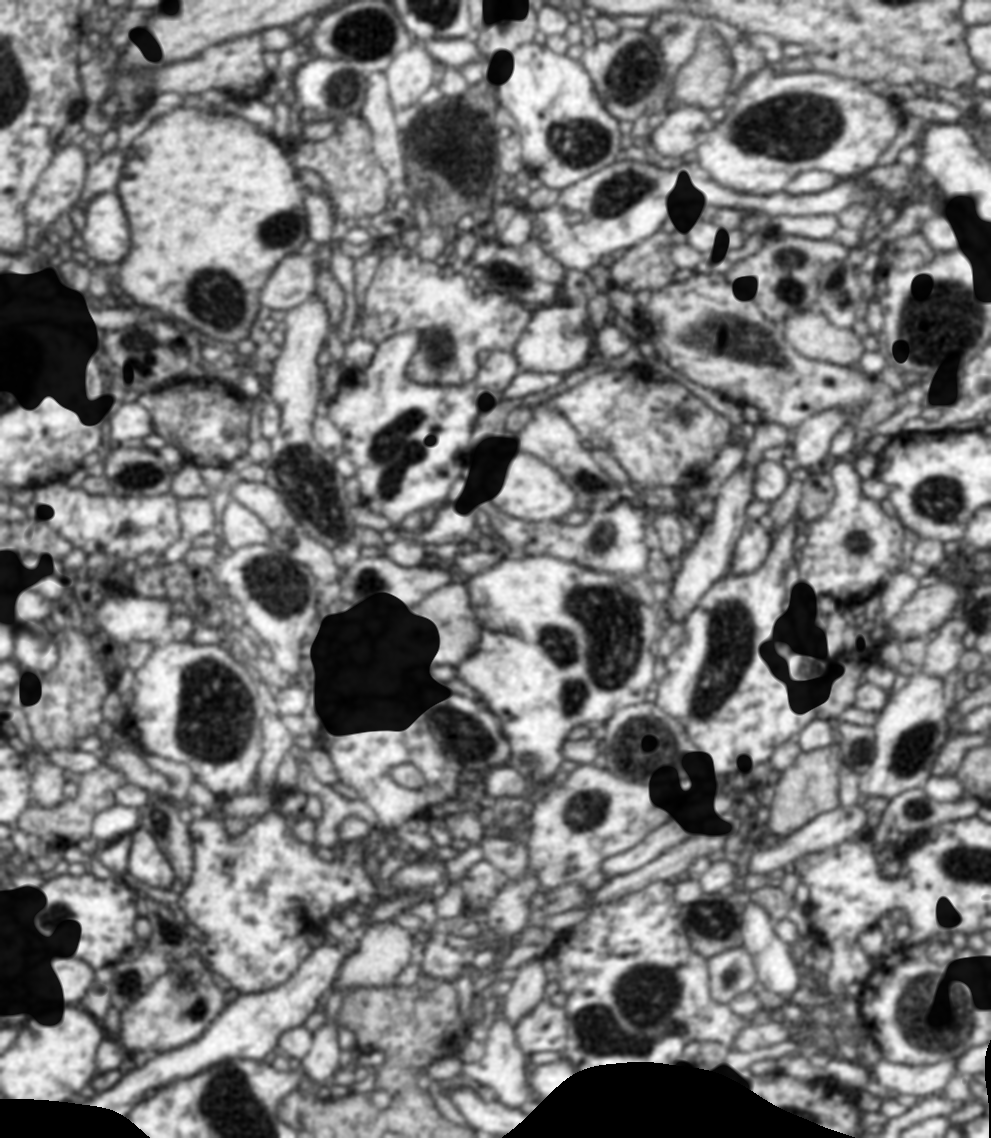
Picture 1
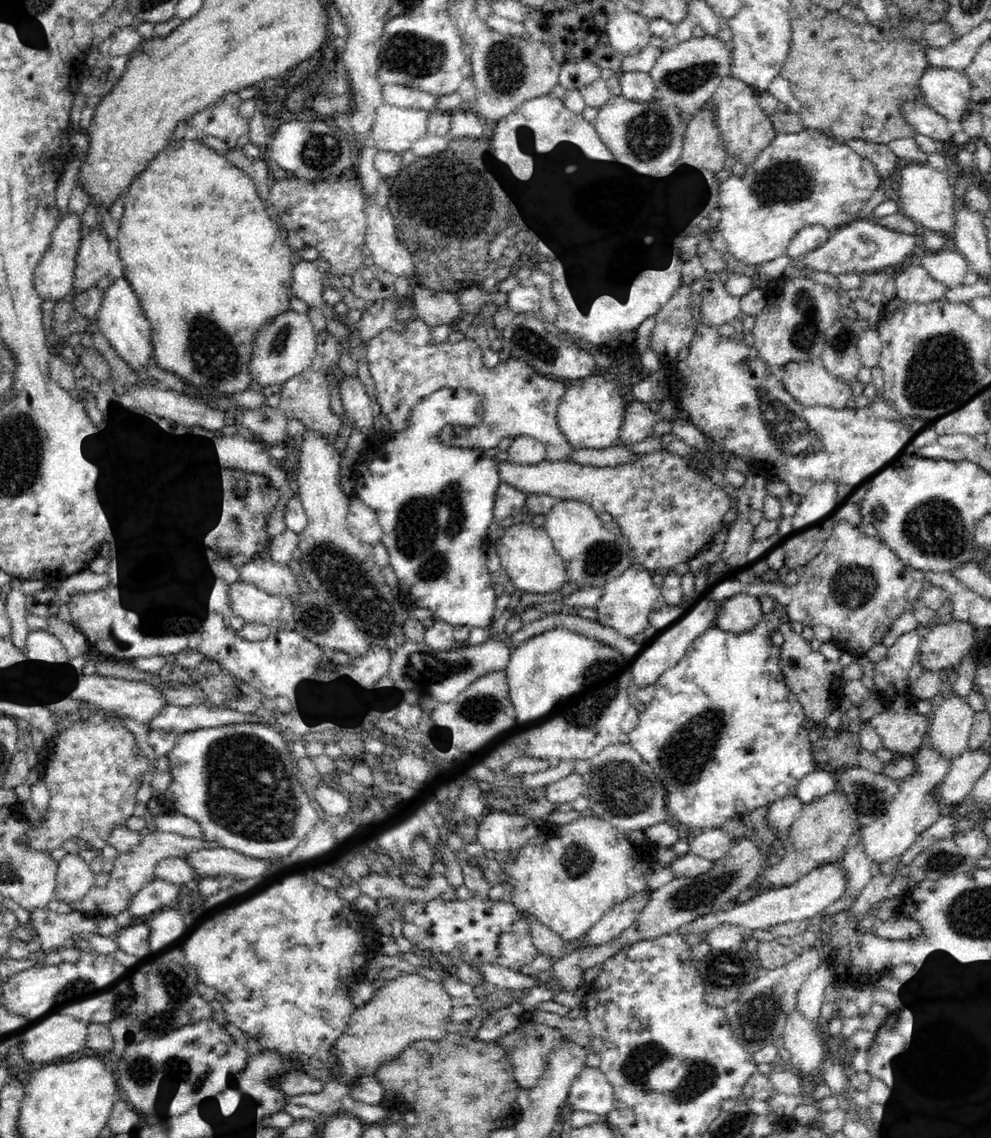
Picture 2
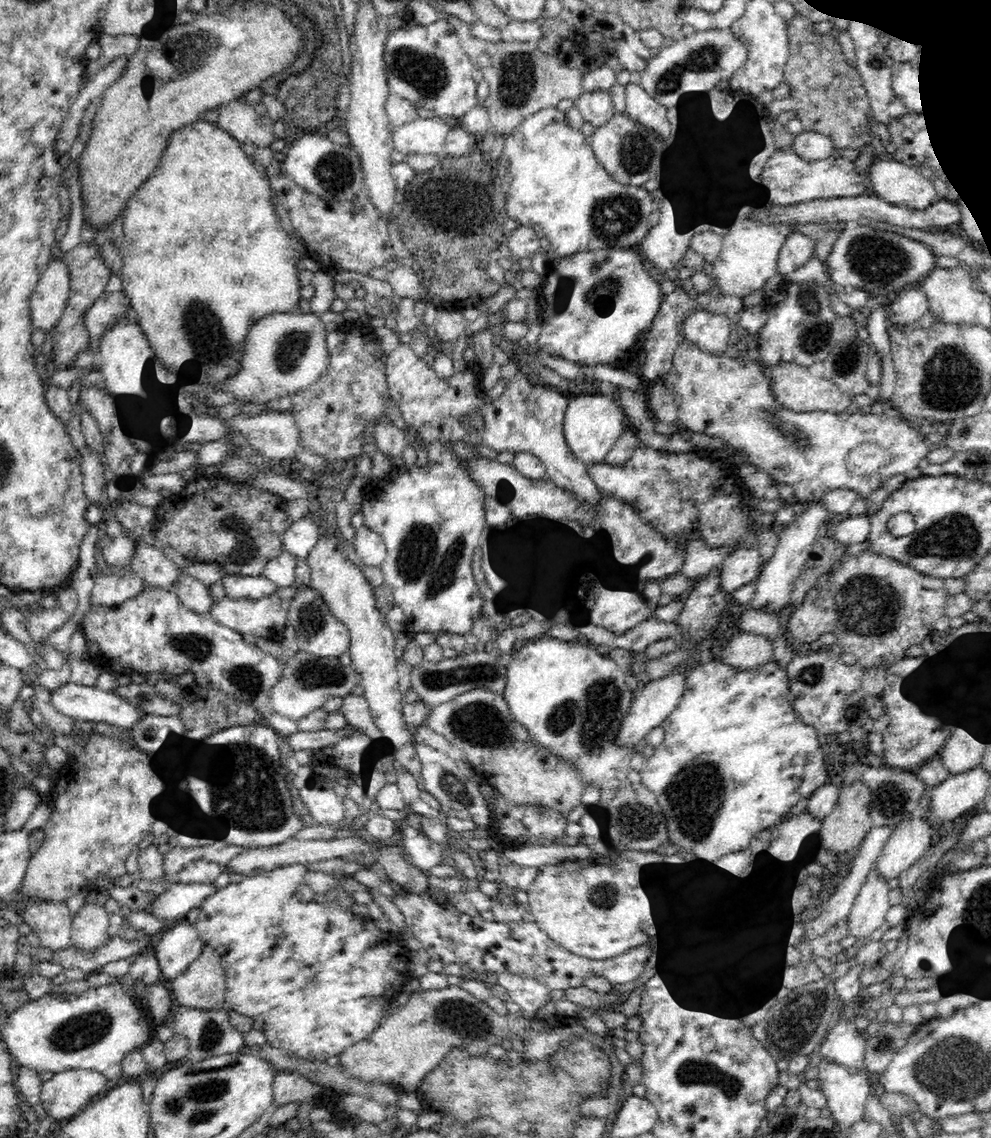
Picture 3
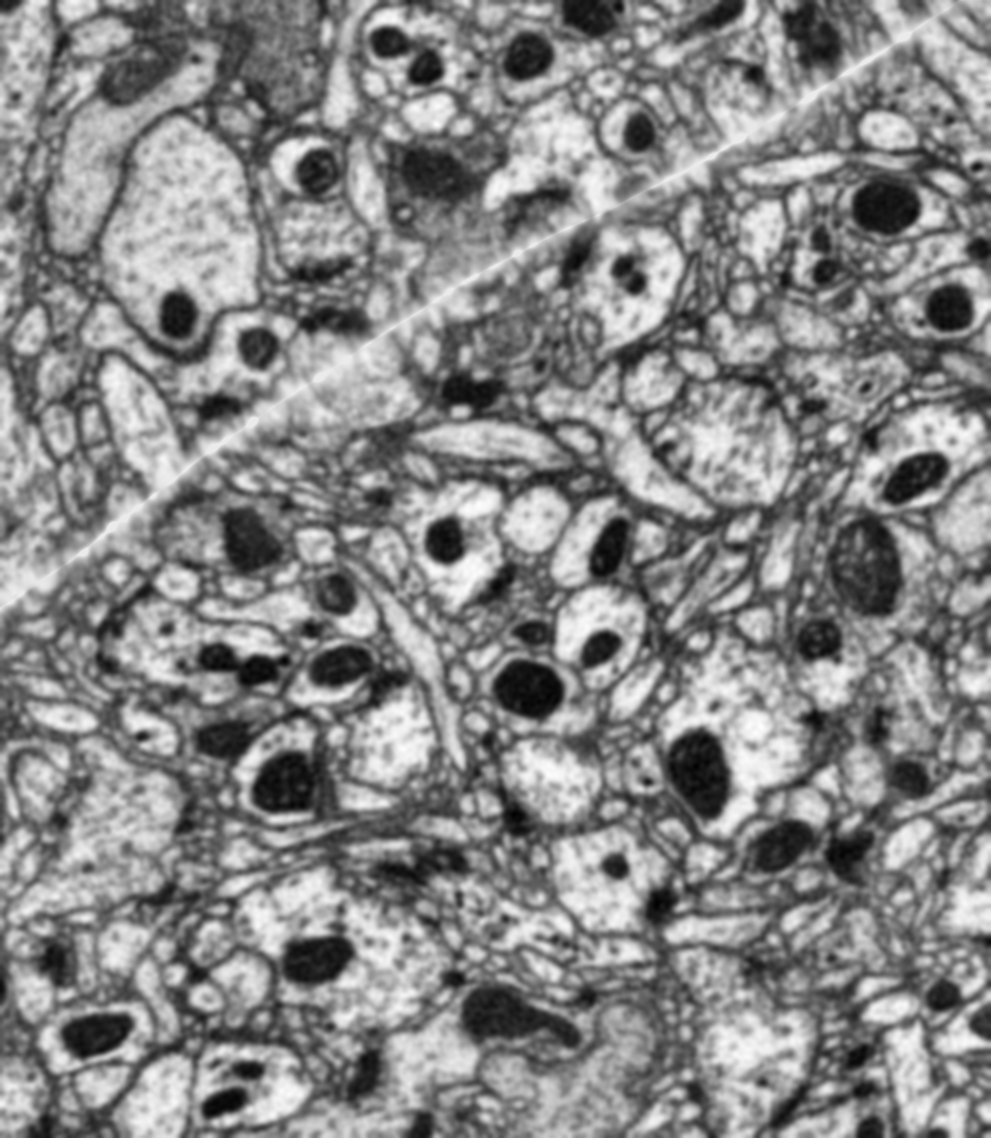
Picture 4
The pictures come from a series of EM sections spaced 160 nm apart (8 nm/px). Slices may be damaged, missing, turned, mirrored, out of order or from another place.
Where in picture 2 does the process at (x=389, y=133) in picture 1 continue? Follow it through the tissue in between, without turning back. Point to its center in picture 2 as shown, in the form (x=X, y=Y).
(x=390, y=257)

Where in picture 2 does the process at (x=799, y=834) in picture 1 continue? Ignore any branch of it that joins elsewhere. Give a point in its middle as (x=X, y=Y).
(x=808, y=897)

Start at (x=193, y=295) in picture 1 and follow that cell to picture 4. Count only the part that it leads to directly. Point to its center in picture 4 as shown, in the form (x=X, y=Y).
(x=182, y=245)

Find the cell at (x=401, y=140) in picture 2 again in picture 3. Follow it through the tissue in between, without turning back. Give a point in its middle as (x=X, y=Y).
(x=426, y=135)

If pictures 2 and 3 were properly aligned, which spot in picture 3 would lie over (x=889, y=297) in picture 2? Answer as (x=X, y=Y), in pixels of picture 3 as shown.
(x=890, y=307)

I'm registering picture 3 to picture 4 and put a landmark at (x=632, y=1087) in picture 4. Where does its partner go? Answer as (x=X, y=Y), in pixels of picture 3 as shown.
(x=595, y=1106)

